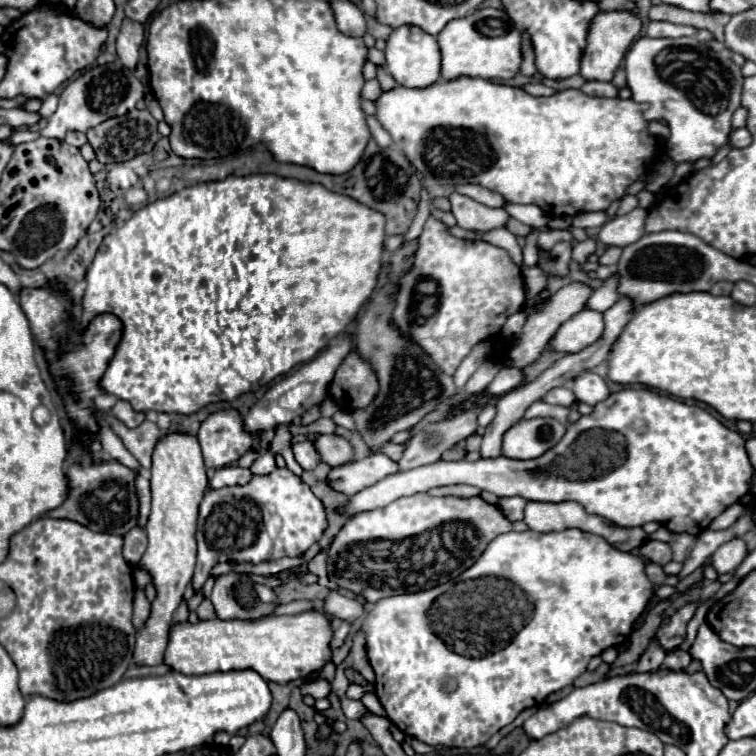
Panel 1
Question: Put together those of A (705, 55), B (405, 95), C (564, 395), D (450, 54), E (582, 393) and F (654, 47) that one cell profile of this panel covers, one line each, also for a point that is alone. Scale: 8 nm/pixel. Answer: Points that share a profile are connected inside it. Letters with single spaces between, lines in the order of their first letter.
A F
B
C
D
E

